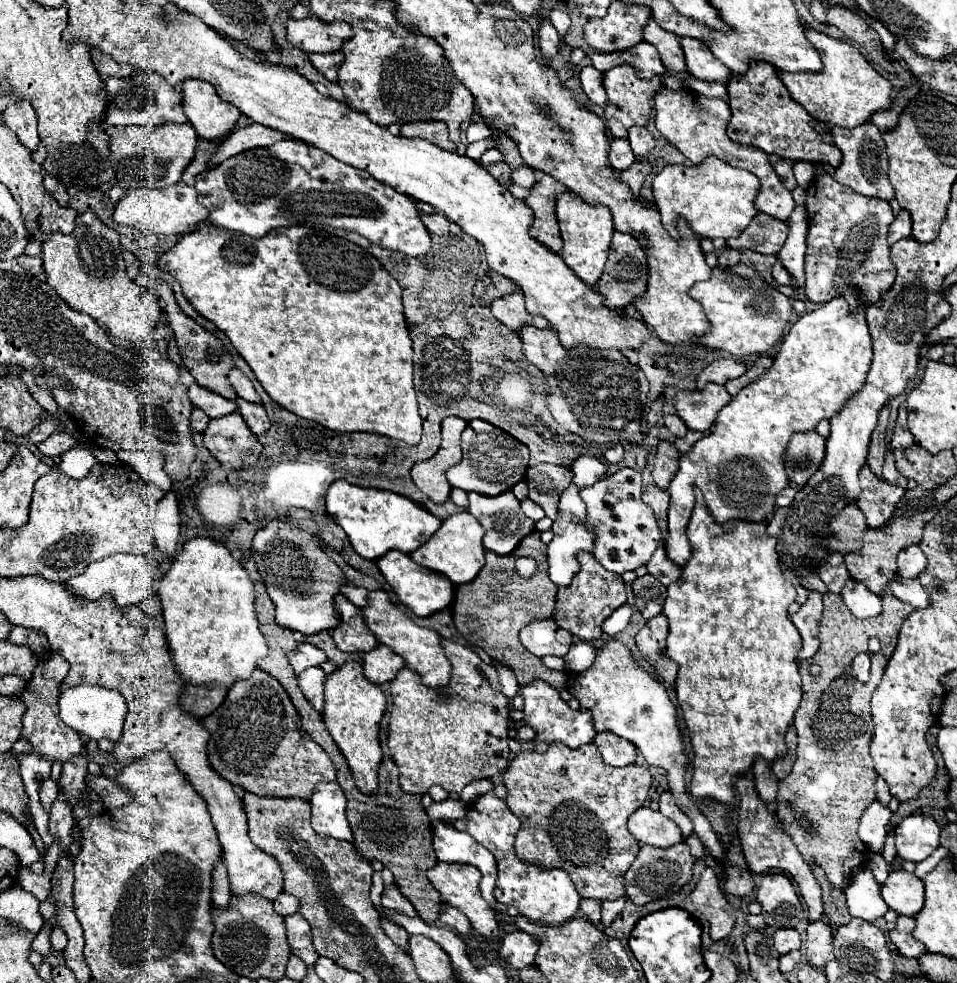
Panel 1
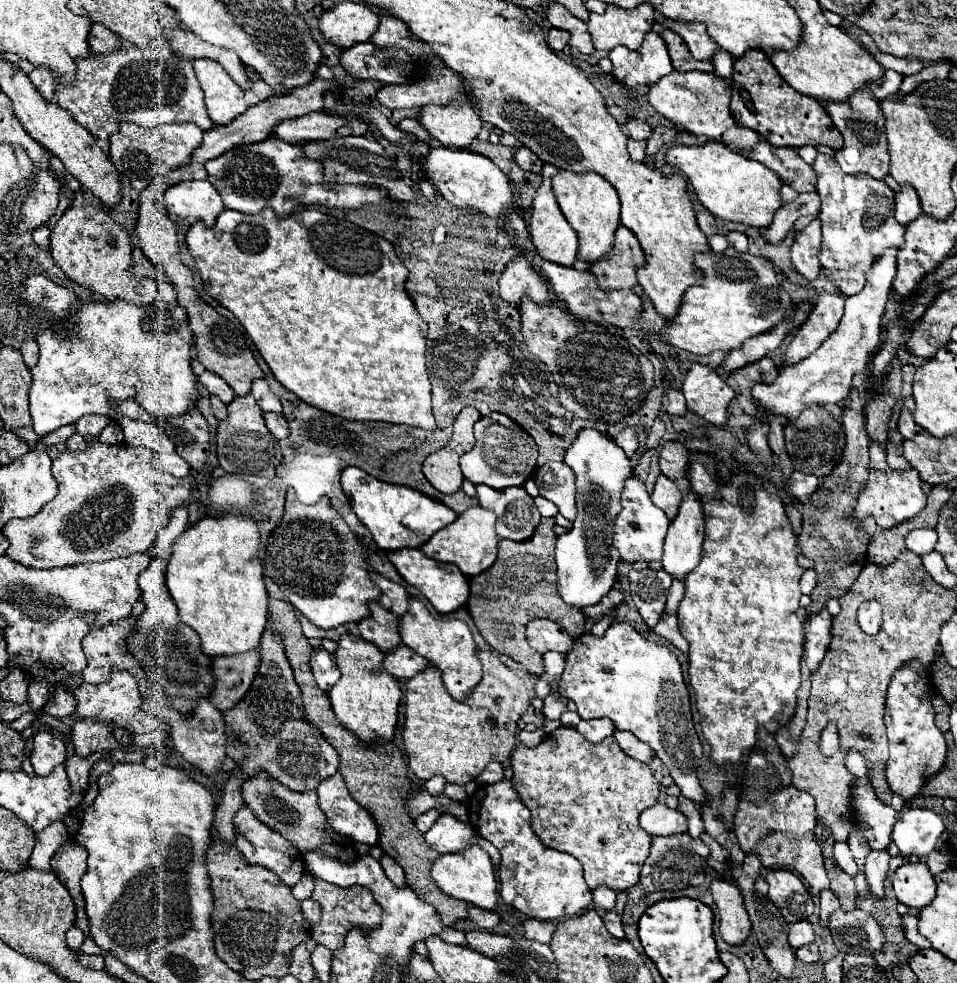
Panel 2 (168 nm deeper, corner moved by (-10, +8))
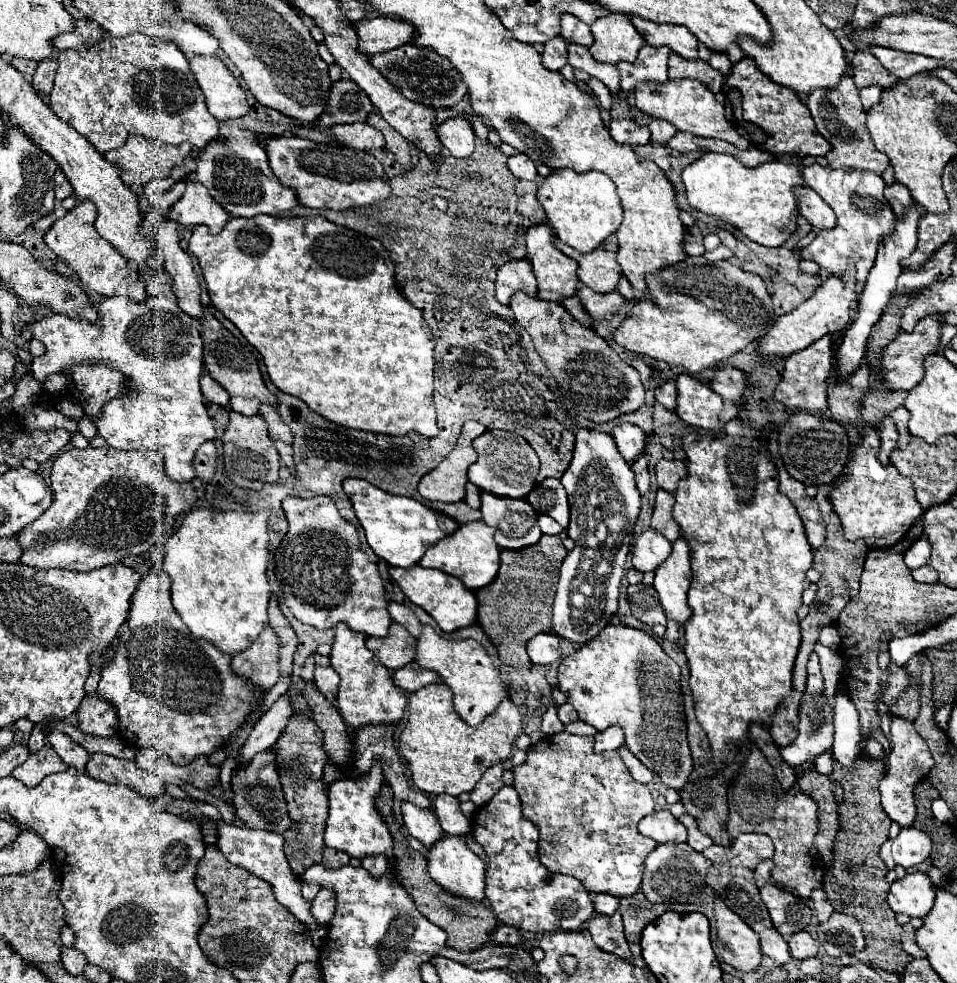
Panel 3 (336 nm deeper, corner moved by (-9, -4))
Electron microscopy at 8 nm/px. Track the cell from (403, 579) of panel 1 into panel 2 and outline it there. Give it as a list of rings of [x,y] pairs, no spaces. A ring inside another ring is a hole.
[[[421,549],[389,551],[387,557],[409,585],[417,587],[431,601],[431,605],[435,607],[437,613],[443,613],[443,615],[451,613],[451,611],[457,611],[459,607],[463,607],[467,603],[467,599],[469,599],[469,581],[455,565],[439,563],[439,561],[427,557]]]

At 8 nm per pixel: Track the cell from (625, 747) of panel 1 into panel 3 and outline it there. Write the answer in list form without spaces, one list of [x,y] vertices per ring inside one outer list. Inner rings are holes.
[[[622,745],[620,749],[618,749],[618,753],[620,753],[620,757],[622,757],[622,761],[626,763],[626,767],[628,767],[628,771],[630,771],[630,775],[638,781],[638,783],[650,783],[652,781],[652,777],[654,777],[654,773],[648,769],[648,767],[644,767],[632,753],[630,753],[630,749],[626,749],[626,745]]]

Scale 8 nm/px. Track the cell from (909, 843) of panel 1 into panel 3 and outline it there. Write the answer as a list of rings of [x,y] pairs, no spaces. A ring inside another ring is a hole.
[[[904,827],[900,829],[898,837],[892,839],[892,857],[896,865],[902,865],[904,869],[918,867],[930,857],[932,839],[928,833],[916,829],[916,827]]]

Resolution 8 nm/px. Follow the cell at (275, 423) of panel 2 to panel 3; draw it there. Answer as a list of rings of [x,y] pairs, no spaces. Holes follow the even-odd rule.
[[[274,441],[274,447],[278,449],[278,453],[280,453],[280,457],[282,457],[282,463],[290,469],[290,471],[294,471],[294,461],[292,461],[292,447],[288,445],[288,443],[284,443],[284,441]]]

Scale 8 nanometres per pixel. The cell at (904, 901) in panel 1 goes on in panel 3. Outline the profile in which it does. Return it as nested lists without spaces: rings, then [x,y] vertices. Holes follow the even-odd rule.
[[[908,873],[896,879],[888,893],[888,905],[894,913],[904,913],[908,917],[926,917],[934,905],[936,887],[926,873]]]

